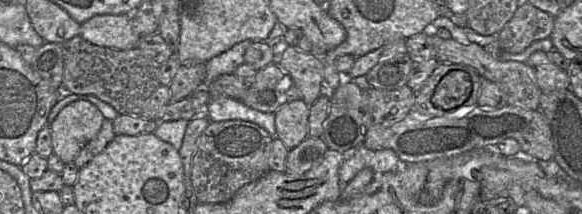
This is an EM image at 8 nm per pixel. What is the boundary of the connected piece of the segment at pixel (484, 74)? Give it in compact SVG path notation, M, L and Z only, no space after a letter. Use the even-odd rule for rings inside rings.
M433 35L434 46L437 50L436 59L439 62L465 64L472 67L479 76L497 84L505 94L507 104L510 106L538 110L540 107L541 90L536 84L531 68L526 62L497 59L492 56L484 47L476 44L462 44L454 39L442 39Z

